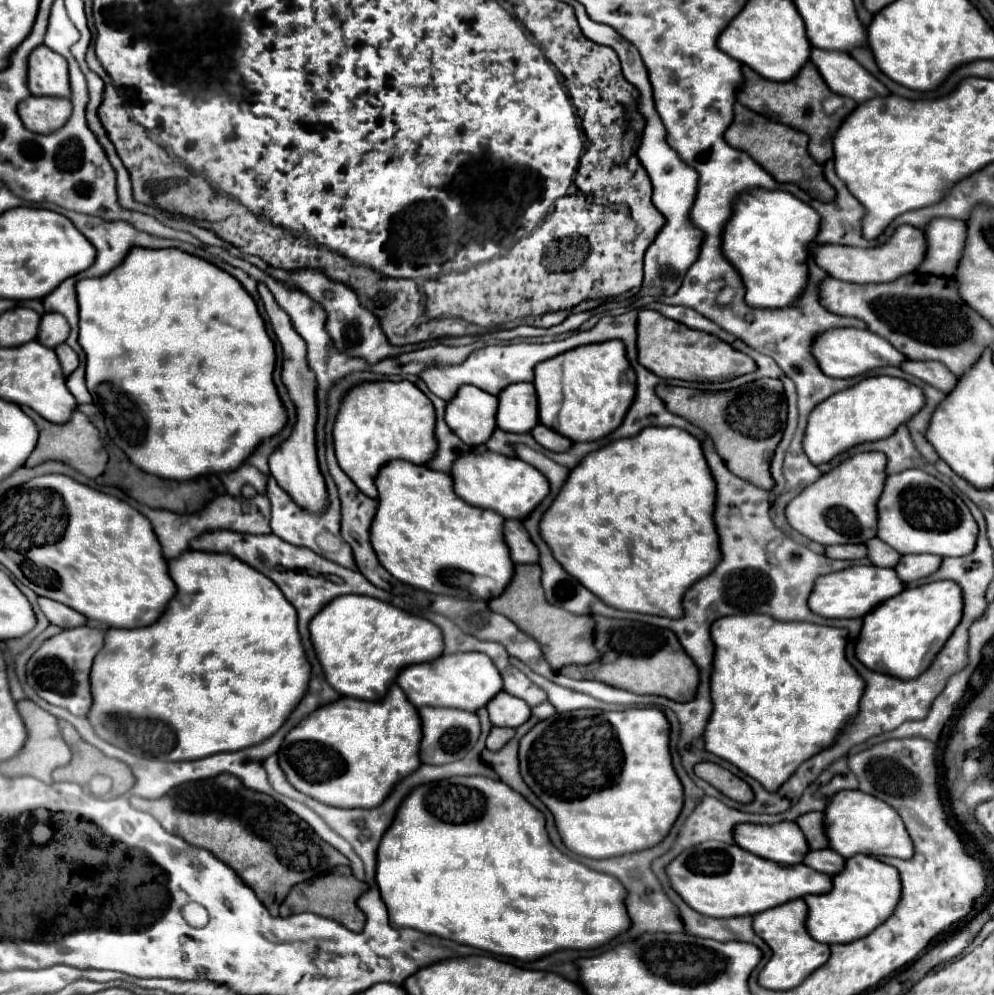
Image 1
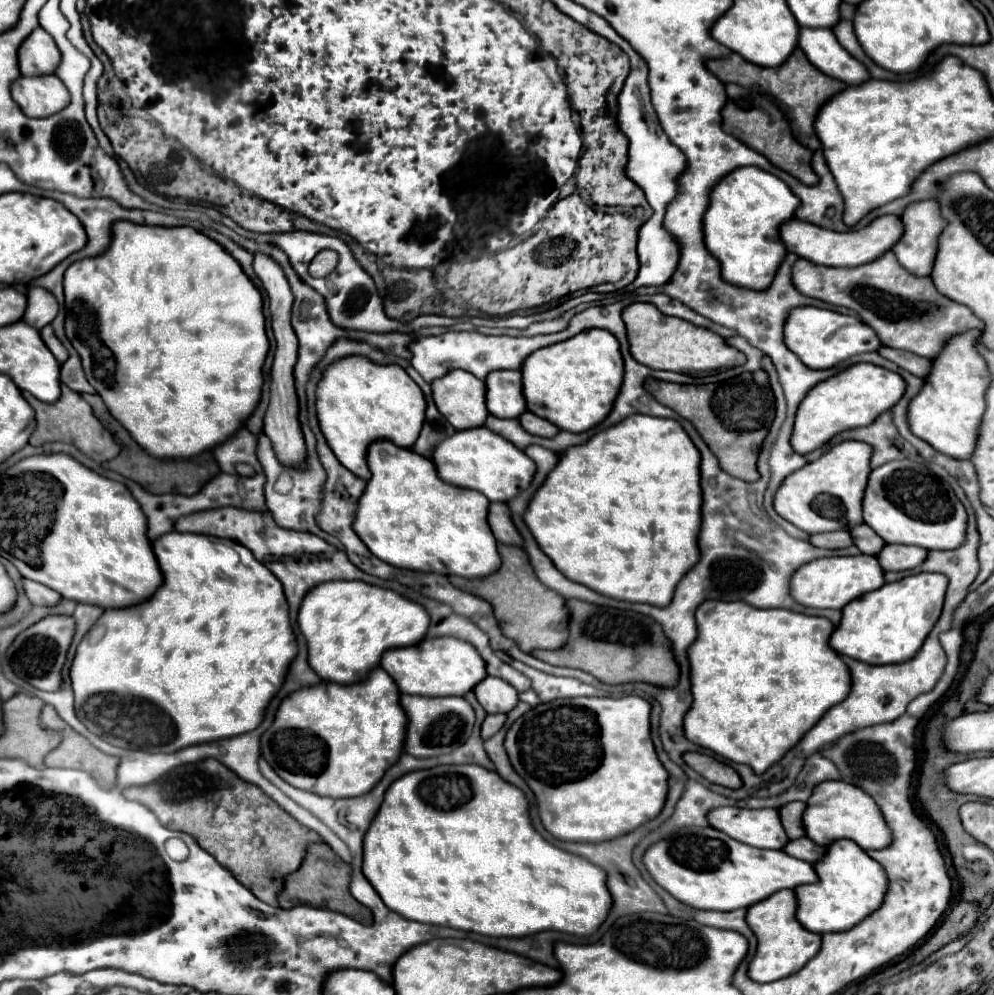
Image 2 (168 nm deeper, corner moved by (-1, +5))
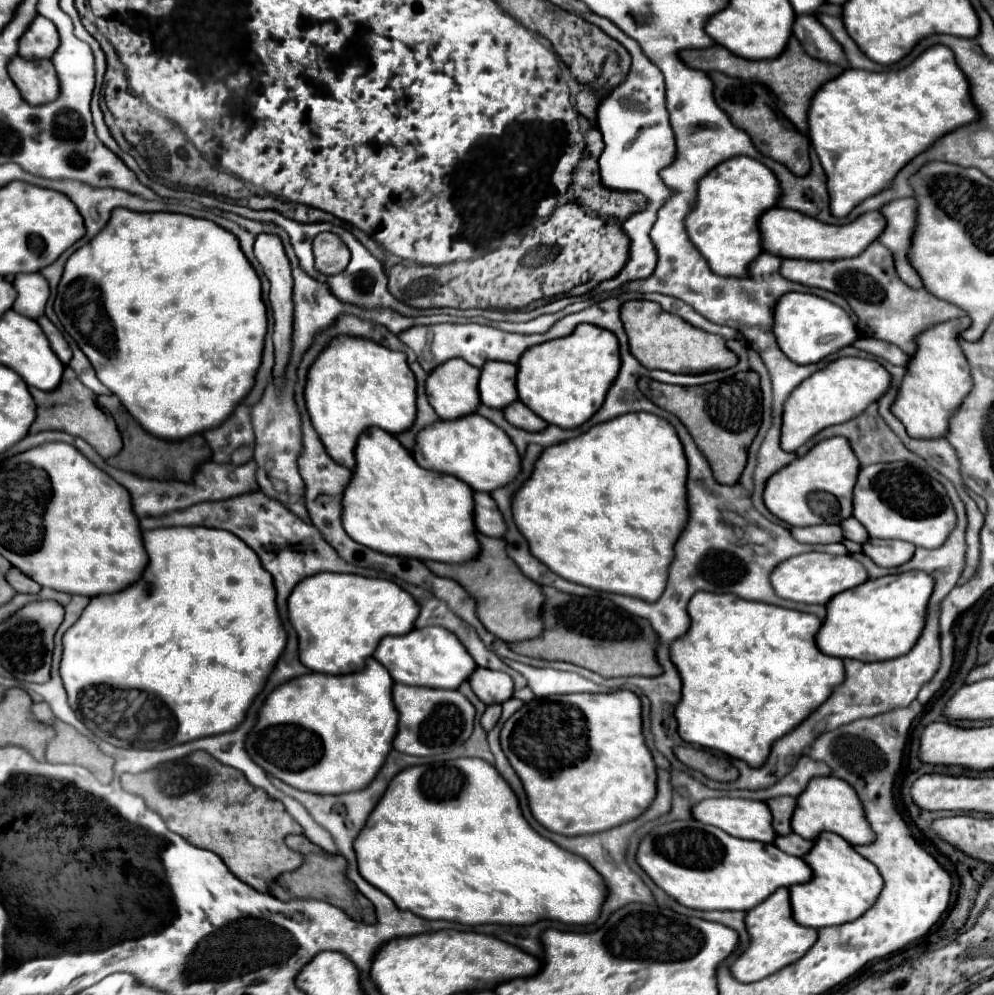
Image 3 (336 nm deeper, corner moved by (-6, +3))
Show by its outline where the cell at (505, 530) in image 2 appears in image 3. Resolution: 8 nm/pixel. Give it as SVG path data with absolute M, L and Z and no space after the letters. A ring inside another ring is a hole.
M474 491L474 525L482 535L504 537L506 525L494 499L482 491Z

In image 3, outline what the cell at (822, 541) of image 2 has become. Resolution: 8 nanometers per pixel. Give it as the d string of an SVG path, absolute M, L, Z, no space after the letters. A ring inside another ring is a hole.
M838 525L790 527L790 533L800 543L840 543L842 541L842 529Z

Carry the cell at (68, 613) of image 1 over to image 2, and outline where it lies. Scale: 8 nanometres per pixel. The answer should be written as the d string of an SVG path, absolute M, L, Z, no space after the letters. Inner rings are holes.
M23 579L23 587L25 587L25 593L27 593L27 597L31 599L33 605L51 607L51 605L57 605L57 603L63 599L57 591L49 589L49 587L41 585L41 583L29 581L29 579Z

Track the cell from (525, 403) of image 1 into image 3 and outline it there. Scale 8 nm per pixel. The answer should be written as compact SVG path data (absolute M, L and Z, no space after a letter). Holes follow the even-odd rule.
M490 361L480 369L478 393L480 401L492 409L504 409L516 395L516 365L506 361Z

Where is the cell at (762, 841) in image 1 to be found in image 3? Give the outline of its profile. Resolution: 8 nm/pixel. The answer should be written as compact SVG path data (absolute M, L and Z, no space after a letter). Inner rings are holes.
M734 797L706 799L694 805L692 817L700 823L720 827L740 839L772 843L776 837L772 829L770 809L762 801Z

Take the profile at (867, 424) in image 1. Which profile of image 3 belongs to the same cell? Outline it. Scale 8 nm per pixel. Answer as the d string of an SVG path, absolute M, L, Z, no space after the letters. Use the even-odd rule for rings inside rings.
M838 357L824 369L804 379L804 383L800 383L788 395L782 415L780 447L784 451L794 453L798 451L798 447L804 445L804 441L808 441L818 431L858 417L870 403L878 401L878 397L888 389L888 385L890 375L880 363L862 357Z

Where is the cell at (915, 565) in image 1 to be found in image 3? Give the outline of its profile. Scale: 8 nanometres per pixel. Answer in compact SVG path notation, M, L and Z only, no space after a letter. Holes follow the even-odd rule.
M868 539L862 543L862 553L880 567L900 567L914 555L914 545L896 539Z

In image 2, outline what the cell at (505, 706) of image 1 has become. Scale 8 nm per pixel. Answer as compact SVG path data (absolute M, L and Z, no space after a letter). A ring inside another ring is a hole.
M485 677L473 691L487 713L509 713L519 703L517 691L499 677Z

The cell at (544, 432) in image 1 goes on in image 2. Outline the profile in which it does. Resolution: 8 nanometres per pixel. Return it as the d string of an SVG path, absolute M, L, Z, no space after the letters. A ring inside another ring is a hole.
M531 411L523 413L523 415L519 417L519 423L523 425L525 431L529 431L529 433L533 433L533 435L539 435L539 437L555 437L555 435L559 433L559 429L557 429L551 421L545 421L545 419L533 415Z

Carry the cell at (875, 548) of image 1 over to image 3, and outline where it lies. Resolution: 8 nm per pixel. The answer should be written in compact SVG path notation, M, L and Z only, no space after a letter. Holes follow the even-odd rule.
M852 517L852 519L844 519L842 523L840 523L840 527L842 527L842 533L844 533L844 537L846 539L850 539L850 541L856 541L856 543L864 543L866 539L868 539L868 533L866 533L866 529Z

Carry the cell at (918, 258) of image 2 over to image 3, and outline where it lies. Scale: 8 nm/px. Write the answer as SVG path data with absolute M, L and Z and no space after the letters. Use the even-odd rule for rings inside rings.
M912 197L906 199L894 199L886 203L880 213L886 219L886 231L878 237L882 245L886 245L894 253L894 263L900 279L914 289L922 287L922 279L914 271L914 267L908 263L908 247L914 231L914 219L916 219L916 201Z

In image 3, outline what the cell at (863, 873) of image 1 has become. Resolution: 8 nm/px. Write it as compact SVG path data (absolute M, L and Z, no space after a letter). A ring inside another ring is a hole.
M834 833L818 835L810 855L804 855L802 859L812 869L812 879L790 889L790 903L792 917L804 927L820 929L854 921L872 907L882 891L884 881L878 869L866 857L856 853L850 843Z

